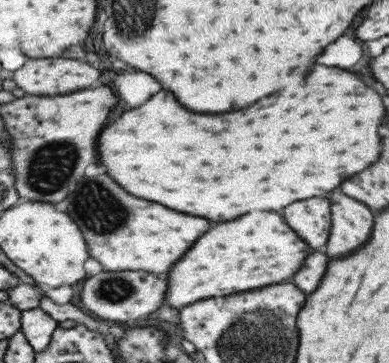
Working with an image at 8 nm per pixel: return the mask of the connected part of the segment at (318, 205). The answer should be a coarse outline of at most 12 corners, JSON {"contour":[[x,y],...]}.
{"contour":[[325,198],[293,202],[285,224],[309,244],[325,244],[331,218]]}

